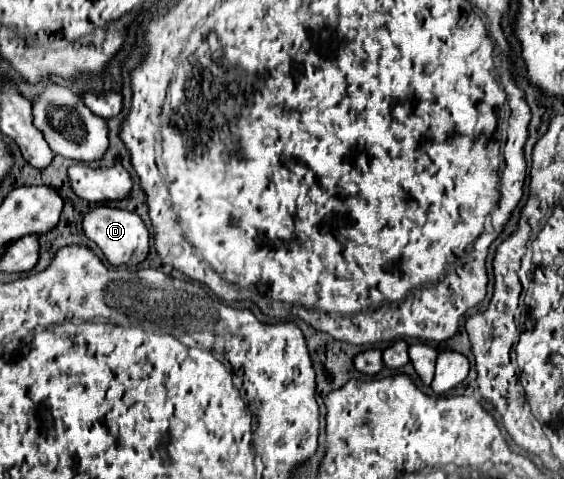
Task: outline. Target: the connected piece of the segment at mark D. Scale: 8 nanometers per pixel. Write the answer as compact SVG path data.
M98 206L84 216L84 232L90 240L98 244L112 266L136 266L148 258L150 252L150 234L142 222L142 218L134 212L126 212L120 208Z

